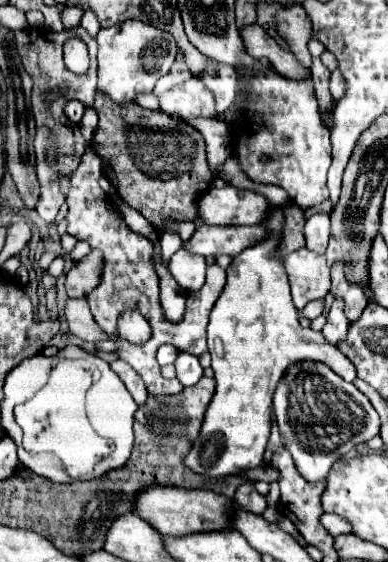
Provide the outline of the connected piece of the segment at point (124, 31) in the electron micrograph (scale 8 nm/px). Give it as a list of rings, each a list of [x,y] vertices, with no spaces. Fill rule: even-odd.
[[[127,20],[125,24],[117,24],[113,28],[99,30],[99,88],[107,92],[117,104],[131,102],[141,92],[151,92],[155,82],[169,72],[177,56],[177,44],[169,32],[161,32],[161,28],[153,28],[151,24],[139,20]]]

